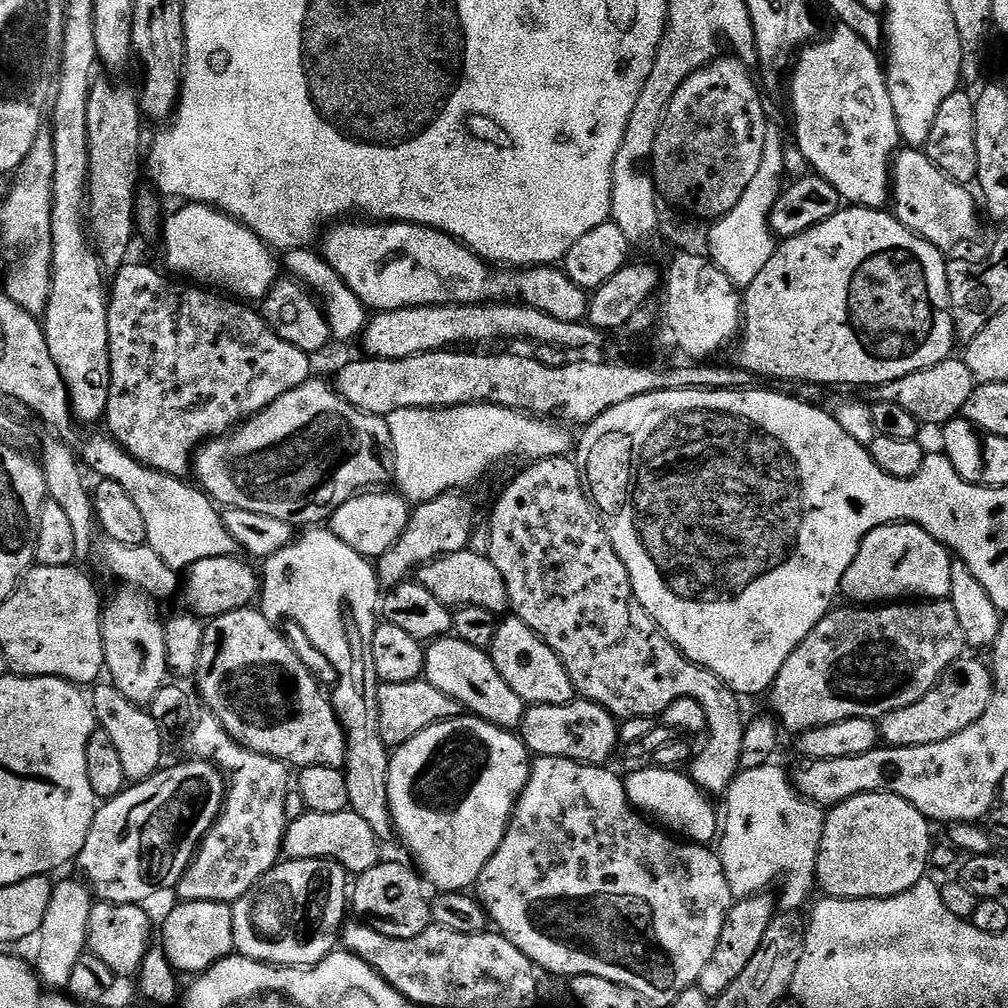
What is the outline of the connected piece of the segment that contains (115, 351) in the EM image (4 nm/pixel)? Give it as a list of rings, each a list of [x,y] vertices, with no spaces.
[[[125,262],[110,280],[110,295],[108,297],[110,380],[106,432],[116,443],[122,445],[139,464],[144,464],[147,468],[153,468],[167,476],[184,478],[193,471],[193,453],[201,444],[215,440],[218,436],[227,436],[233,428],[243,424],[250,417],[257,416],[259,412],[266,410],[266,406],[270,406],[275,400],[282,398],[282,394],[306,383],[313,375],[313,357],[309,353],[298,350],[298,346],[286,342],[286,338],[278,338],[278,334],[274,334],[272,327],[255,307],[249,306],[239,299],[229,298],[219,291],[209,290],[207,287],[197,286],[192,282],[181,282],[171,275],[163,276],[158,269],[151,268],[148,264],[132,263]]]

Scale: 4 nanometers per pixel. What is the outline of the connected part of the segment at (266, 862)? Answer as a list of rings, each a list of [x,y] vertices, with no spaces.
[[[207,710],[201,713],[183,737],[184,748],[188,751],[185,753],[216,765],[226,774],[224,811],[205,834],[200,849],[196,851],[186,874],[182,874],[174,892],[180,895],[181,901],[218,902],[231,906],[238,898],[252,891],[271,868],[281,863],[284,835],[290,823],[286,818],[290,768],[282,760],[243,748],[216,716]]]

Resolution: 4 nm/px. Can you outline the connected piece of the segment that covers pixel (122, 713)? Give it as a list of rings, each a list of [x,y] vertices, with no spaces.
[[[111,682],[97,683],[91,689],[90,703],[96,714],[99,731],[109,736],[110,742],[114,742],[122,762],[122,771],[129,782],[145,780],[161,771],[165,763],[163,760],[166,737],[158,730],[158,722],[154,722],[147,707],[130,702],[130,698],[126,698],[126,694],[122,694],[122,690],[118,690]]]

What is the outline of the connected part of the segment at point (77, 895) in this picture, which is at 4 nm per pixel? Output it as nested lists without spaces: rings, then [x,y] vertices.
[[[57,879],[53,883],[50,906],[46,909],[46,918],[42,921],[38,933],[40,945],[37,946],[36,952],[40,957],[34,960],[34,971],[45,989],[67,989],[74,966],[78,966],[78,958],[86,954],[90,910],[93,903],[92,890],[83,879],[60,881]]]

